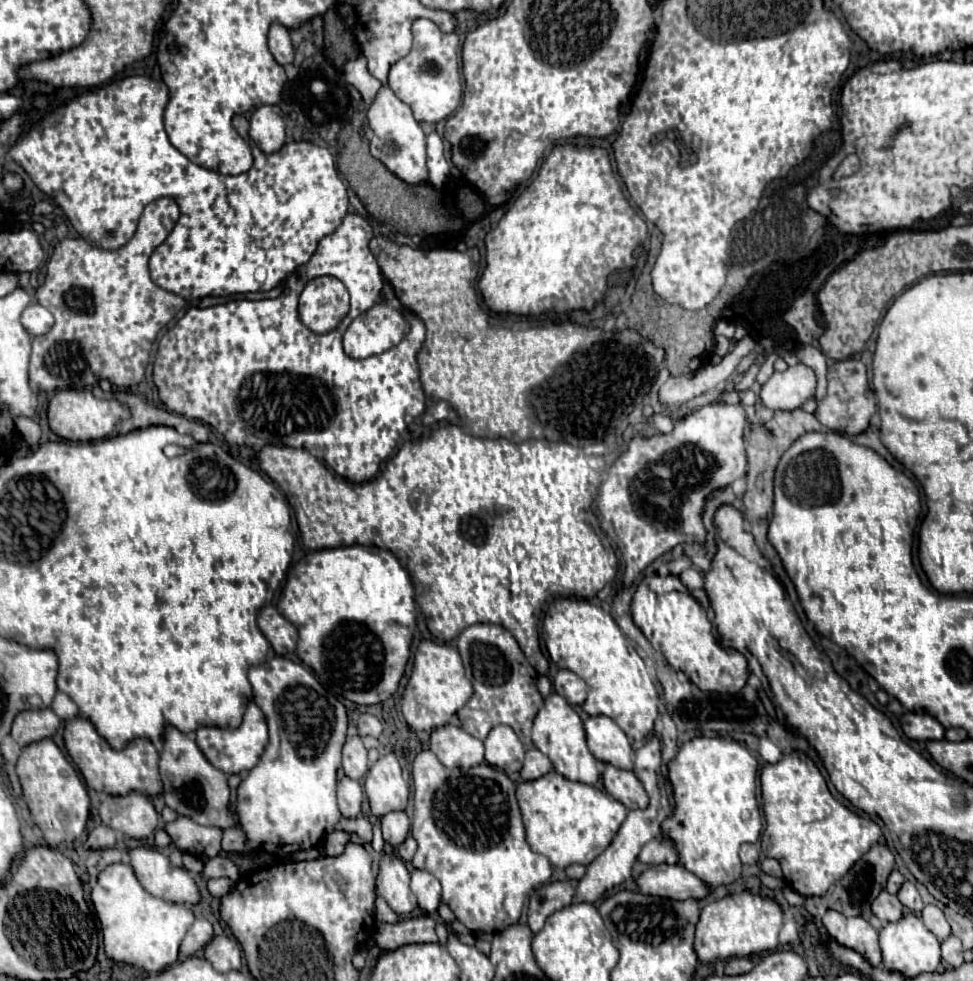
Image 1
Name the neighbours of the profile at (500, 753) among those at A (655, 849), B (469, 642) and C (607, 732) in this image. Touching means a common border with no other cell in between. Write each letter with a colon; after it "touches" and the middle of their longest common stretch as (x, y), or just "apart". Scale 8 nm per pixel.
A: apart
B: touches (512, 729)
C: apart

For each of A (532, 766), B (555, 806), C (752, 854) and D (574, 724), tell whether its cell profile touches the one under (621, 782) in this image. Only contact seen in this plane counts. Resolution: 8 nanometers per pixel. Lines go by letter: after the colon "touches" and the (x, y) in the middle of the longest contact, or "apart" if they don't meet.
A: apart
B: touches (613, 797)
C: apart
D: touches (601, 775)

